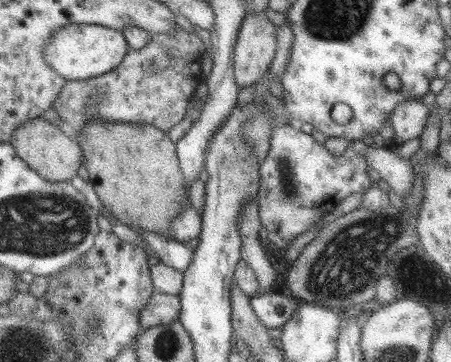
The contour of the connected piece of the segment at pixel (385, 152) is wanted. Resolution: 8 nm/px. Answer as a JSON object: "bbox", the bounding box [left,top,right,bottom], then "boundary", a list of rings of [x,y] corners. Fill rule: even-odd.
{"bbox":[363,145,416,199],"boundary":[[[392,145],[381,148],[368,146],[363,157],[394,193],[402,199],[408,196],[416,175],[415,168],[410,166],[407,160],[396,158],[392,152]]]}

